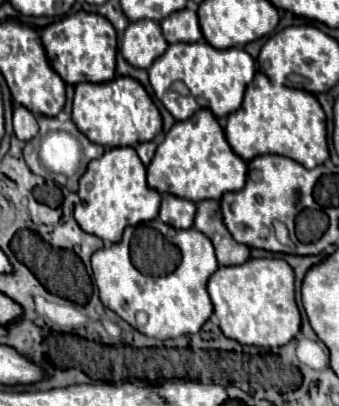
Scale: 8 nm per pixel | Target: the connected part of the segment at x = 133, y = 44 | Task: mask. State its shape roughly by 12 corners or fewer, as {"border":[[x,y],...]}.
{"border":[[131,21],[121,55],[141,69],[165,53],[157,21]]}

